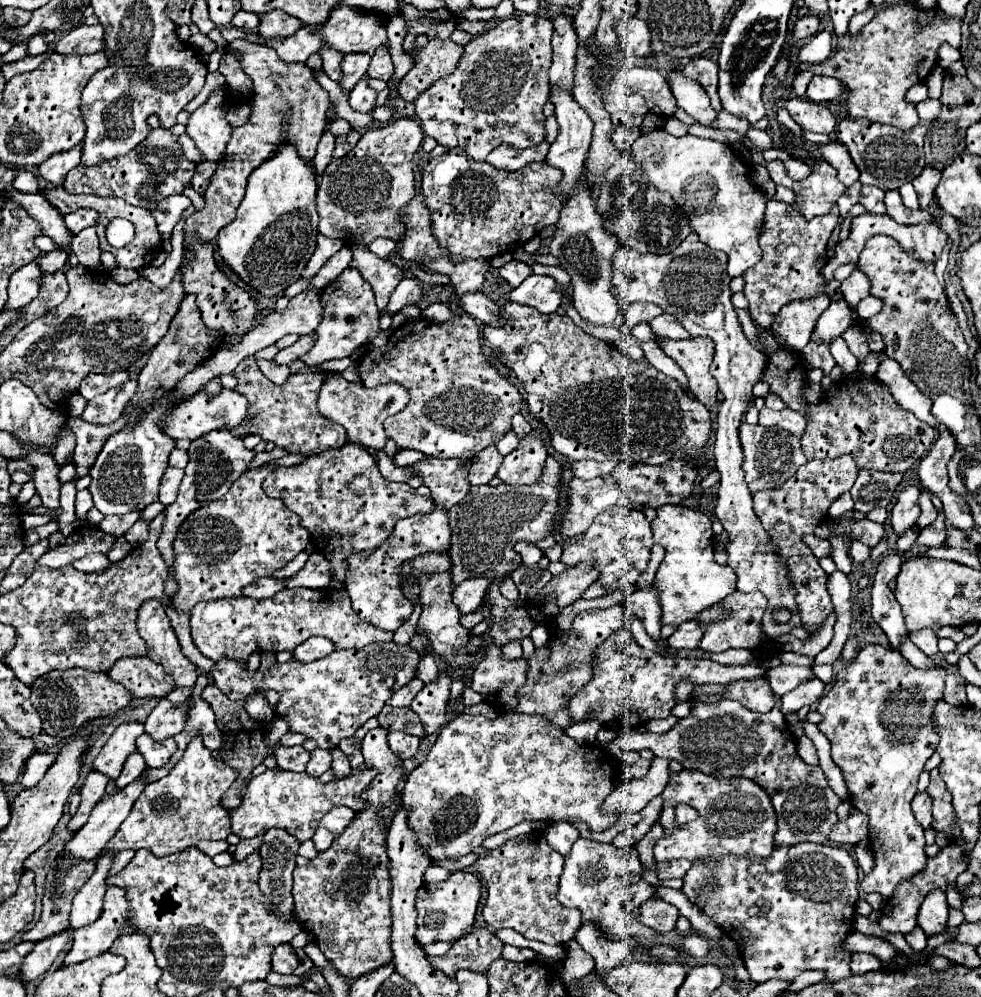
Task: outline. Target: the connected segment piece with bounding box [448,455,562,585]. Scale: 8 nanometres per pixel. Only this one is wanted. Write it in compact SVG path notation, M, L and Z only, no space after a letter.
M548 455L540 481L534 485L482 485L470 487L470 493L454 505L450 513L452 527L452 577L454 585L468 577L488 577L502 579L520 567L522 559L514 551L518 541L538 543L548 537L554 529L554 519L558 515L558 485L560 485L560 463Z

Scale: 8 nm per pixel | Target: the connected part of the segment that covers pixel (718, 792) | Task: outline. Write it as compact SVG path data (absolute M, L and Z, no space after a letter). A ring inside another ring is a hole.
M684 769L682 773L670 775L670 783L662 793L662 799L664 807L660 813L660 825L664 827L664 835L654 845L656 861L694 861L698 857L716 859L718 855L722 857L730 853L768 857L774 849L776 813L772 809L768 793L764 793L764 789L760 789L760 785L756 785L754 781L748 781L744 777L718 779L712 775ZM680 803L696 809L698 817L686 825L678 825L676 807Z

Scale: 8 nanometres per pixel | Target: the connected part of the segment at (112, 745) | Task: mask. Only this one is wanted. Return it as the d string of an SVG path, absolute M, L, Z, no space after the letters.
M142 723L120 725L110 735L106 745L98 753L98 757L94 759L92 769L104 773L108 777L108 783L114 783L116 777L120 775L120 771L122 771L122 765L124 765L126 757L136 751L136 737L140 737L142 733L144 733Z

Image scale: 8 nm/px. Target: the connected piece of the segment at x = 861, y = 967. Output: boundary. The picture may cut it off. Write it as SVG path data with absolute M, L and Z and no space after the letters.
M852 953L852 973L854 975L862 975L868 971L878 971L882 967L882 963L878 961L878 957L870 955L870 953Z

